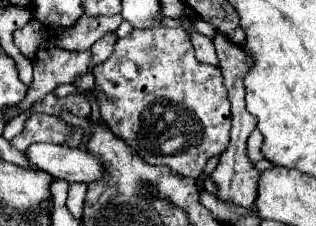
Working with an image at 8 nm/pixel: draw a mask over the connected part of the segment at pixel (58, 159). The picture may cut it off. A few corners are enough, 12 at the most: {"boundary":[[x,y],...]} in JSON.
{"boundary":[[32,144],[26,160],[66,182],[94,182],[102,164],[82,148]]}

